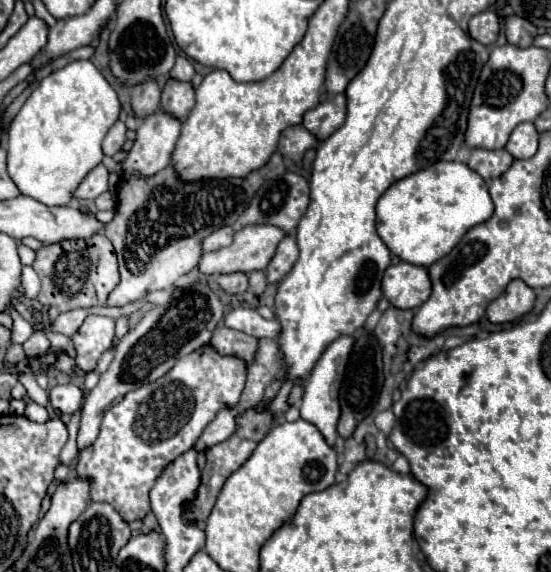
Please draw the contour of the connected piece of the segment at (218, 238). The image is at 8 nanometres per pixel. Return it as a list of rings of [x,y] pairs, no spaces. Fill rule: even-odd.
[[[223,226],[219,230],[215,230],[213,234],[209,234],[205,240],[203,240],[203,252],[215,252],[219,248],[225,248],[231,244],[233,240],[233,228],[231,226]]]

